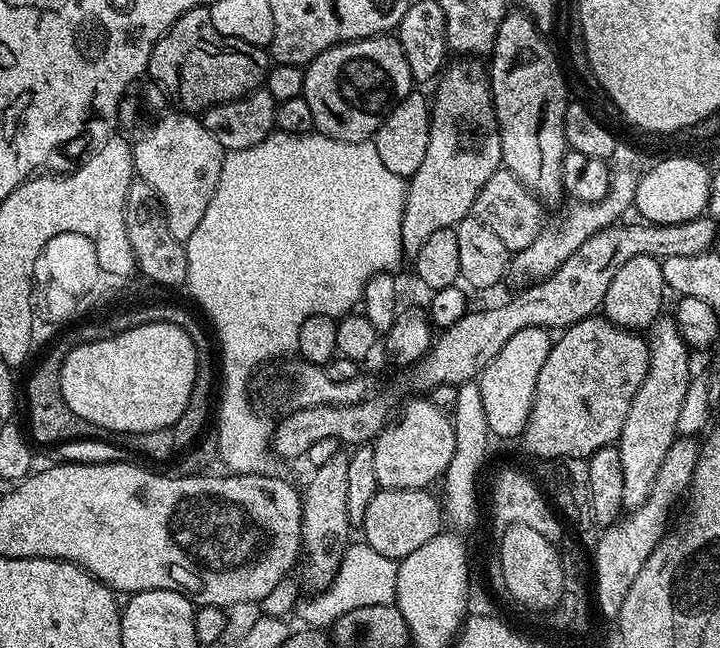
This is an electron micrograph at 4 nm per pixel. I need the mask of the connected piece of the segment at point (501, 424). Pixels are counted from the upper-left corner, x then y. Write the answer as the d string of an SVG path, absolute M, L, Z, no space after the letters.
M547 328L518 330L518 334L514 334L514 338L510 338L510 342L506 342L502 350L498 350L498 354L494 354L494 358L480 373L478 383L482 392L482 410L486 412L488 431L493 437L501 436L502 439L508 440L511 436L519 437L523 433L527 420L530 418L538 374L542 374L542 362L546 362L553 343L553 337Z

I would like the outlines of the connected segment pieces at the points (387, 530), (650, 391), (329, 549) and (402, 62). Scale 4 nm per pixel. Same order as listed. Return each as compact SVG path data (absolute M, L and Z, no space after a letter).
M380 488L370 498L370 507L366 509L366 518L362 525L363 543L370 545L378 554L397 562L405 560L414 550L426 546L430 538L439 536L442 531L442 504L432 497L431 491L423 488L414 490L390 490Z
M661 318L652 325L648 340L648 370L630 403L618 439L622 458L622 502L625 509L631 510L646 502L654 486L654 478L658 478L658 466L662 466L666 450L678 438L676 427L678 414L682 414L682 398L686 398L686 390L694 376L688 369L688 355L690 349L675 319Z
M338 451L323 466L311 469L312 477L309 478L308 485L302 488L300 543L303 556L298 564L298 573L300 572L300 584L308 594L318 593L323 588L328 588L330 582L334 582L334 574L342 562L344 549L350 543L350 525L346 514L347 469L348 456L343 451Z
M385 34L383 36L371 36L365 40L351 40L349 44L335 44L330 50L326 50L322 54L318 54L318 58L314 58L304 68L304 95L306 102L310 102L310 111L314 113L314 122L316 123L315 131L321 136L329 136L338 142L350 142L357 144L363 140L371 141L375 137L376 132L380 128L380 123L384 121L384 117L388 115L388 111L396 105L398 100L406 98L414 90L414 81L410 74L410 66L406 62L406 54L402 54L402 46L399 39L395 35Z

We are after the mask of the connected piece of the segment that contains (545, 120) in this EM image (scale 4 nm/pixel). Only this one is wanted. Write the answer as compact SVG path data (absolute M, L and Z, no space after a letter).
M513 10L508 13L507 18L502 22L502 26L498 26L498 34L496 41L490 53L490 83L492 86L492 104L496 108L496 124L500 127L500 145L502 146L502 164L503 167L510 170L510 174L514 174L514 178L518 178L518 182L522 182L522 186L526 186L526 190L534 193L541 205L556 204L560 199L565 199L564 183L562 182L562 158L566 151L564 143L564 119L566 118L566 110L570 103L568 97L568 88L564 85L564 72L560 69L560 64L556 61L556 56L552 53L552 48L544 40L539 28L536 27L532 17L523 10Z

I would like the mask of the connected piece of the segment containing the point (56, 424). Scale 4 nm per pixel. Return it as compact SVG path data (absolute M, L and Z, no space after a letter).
M140 304L133 312L120 312L117 316L104 316L101 320L87 320L80 322L85 322L85 324L77 323L75 326L69 327L63 333L63 336L65 335L64 340L57 339L47 349L47 352L49 351L48 357L33 370L32 377L28 380L28 424L26 423L26 428L30 433L31 439L37 445L39 445L38 443L68 444L71 440L109 439L109 432L104 428L94 426L94 422L86 422L86 418L78 418L78 414L74 414L74 410L70 410L70 406L66 406L66 398L62 398L62 382L60 381L62 362L66 358L66 354L75 345L105 340L111 336L122 334L126 330L133 328L133 326L146 326L154 322L166 322L167 324L178 326L182 330L186 330L186 334L190 334L190 342L194 342L197 361L204 362L204 360L210 359L211 356L213 359L214 356L214 344L206 331L205 325L203 323L200 325L186 309L175 308L172 304Z

